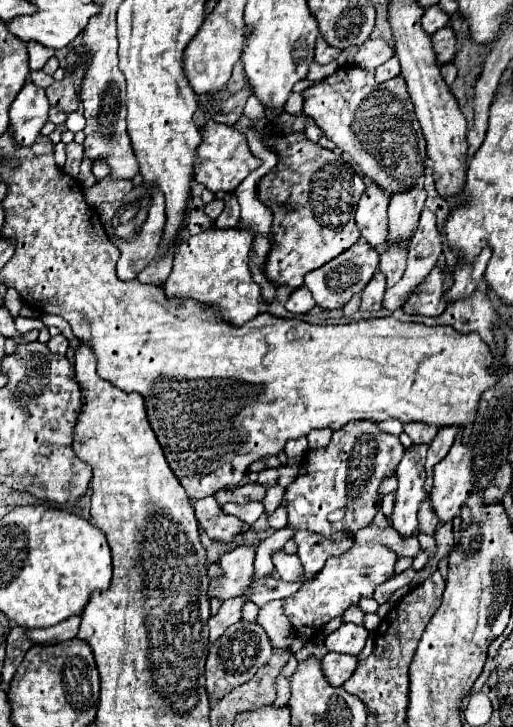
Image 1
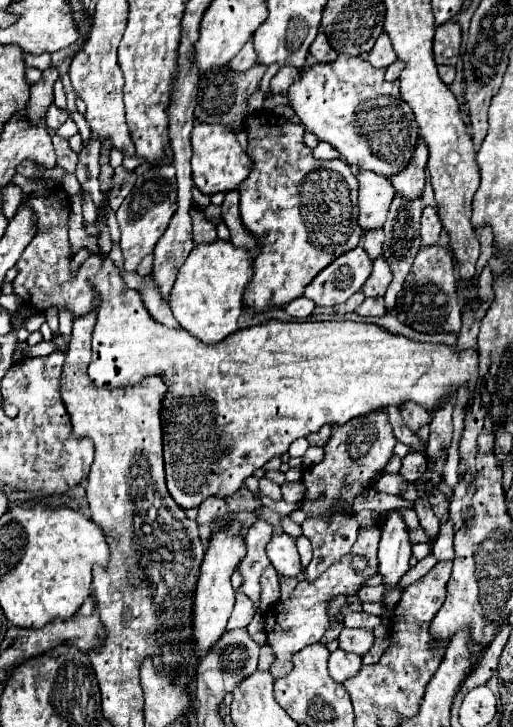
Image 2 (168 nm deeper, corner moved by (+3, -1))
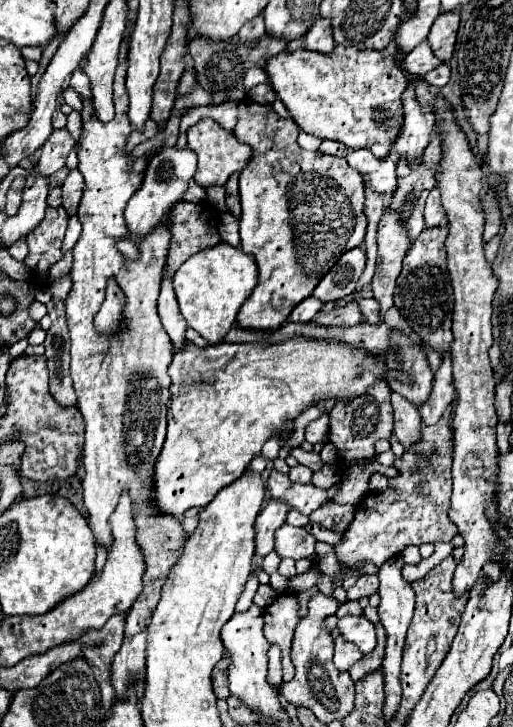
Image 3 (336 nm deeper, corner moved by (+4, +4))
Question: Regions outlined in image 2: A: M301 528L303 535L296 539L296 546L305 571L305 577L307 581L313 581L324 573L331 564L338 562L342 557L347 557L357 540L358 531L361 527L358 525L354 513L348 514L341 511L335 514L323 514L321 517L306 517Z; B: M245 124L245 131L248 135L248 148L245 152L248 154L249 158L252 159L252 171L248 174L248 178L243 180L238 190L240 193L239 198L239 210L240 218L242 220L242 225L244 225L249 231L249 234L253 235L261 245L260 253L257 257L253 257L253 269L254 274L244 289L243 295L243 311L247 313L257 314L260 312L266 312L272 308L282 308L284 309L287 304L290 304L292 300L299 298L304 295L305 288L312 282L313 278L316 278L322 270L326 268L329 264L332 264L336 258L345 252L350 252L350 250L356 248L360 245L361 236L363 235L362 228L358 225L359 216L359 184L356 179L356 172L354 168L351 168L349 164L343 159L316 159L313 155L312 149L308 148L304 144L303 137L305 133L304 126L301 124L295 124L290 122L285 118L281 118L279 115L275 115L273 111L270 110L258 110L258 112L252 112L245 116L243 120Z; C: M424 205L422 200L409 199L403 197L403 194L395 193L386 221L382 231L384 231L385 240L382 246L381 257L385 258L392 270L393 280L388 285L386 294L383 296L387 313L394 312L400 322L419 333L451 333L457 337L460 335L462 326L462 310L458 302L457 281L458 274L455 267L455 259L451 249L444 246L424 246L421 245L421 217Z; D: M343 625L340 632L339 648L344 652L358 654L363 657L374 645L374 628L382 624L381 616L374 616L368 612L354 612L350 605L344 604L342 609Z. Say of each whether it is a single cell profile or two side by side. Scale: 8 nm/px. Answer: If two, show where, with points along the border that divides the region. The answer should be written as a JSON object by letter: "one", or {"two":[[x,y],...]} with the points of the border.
{"A":{"two":[[302,535],[309,539],[312,547],[312,556],[304,569]]},"B":"one","C":{"two":[[421,245],[397,292],[394,311]]},"D":{"two":[[344,627],[366,627],[372,631]]}}

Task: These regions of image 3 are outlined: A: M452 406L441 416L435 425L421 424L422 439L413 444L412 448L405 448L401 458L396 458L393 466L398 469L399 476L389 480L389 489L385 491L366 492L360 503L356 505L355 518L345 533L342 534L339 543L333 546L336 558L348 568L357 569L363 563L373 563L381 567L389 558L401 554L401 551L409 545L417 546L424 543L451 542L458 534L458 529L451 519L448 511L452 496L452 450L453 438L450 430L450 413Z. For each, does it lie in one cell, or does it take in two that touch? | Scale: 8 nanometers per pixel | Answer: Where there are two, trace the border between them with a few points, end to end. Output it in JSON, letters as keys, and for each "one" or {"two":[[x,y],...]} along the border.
{"A":"one"}

